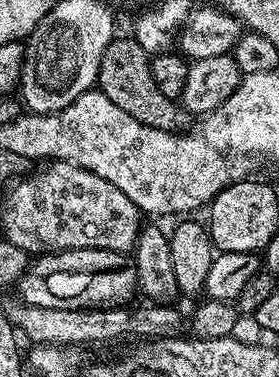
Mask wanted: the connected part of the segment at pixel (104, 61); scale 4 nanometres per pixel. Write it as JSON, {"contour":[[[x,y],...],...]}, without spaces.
{"contour":[[[117,36],[106,47],[98,67],[96,85],[99,92],[104,93],[106,99],[110,99],[110,103],[122,107],[126,115],[134,115],[134,119],[138,119],[138,123],[146,123],[146,127],[171,133],[189,128],[190,114],[173,98],[158,91],[158,83],[154,83],[154,75],[150,71],[150,55],[142,47],[142,43],[136,41],[135,36]]]}

